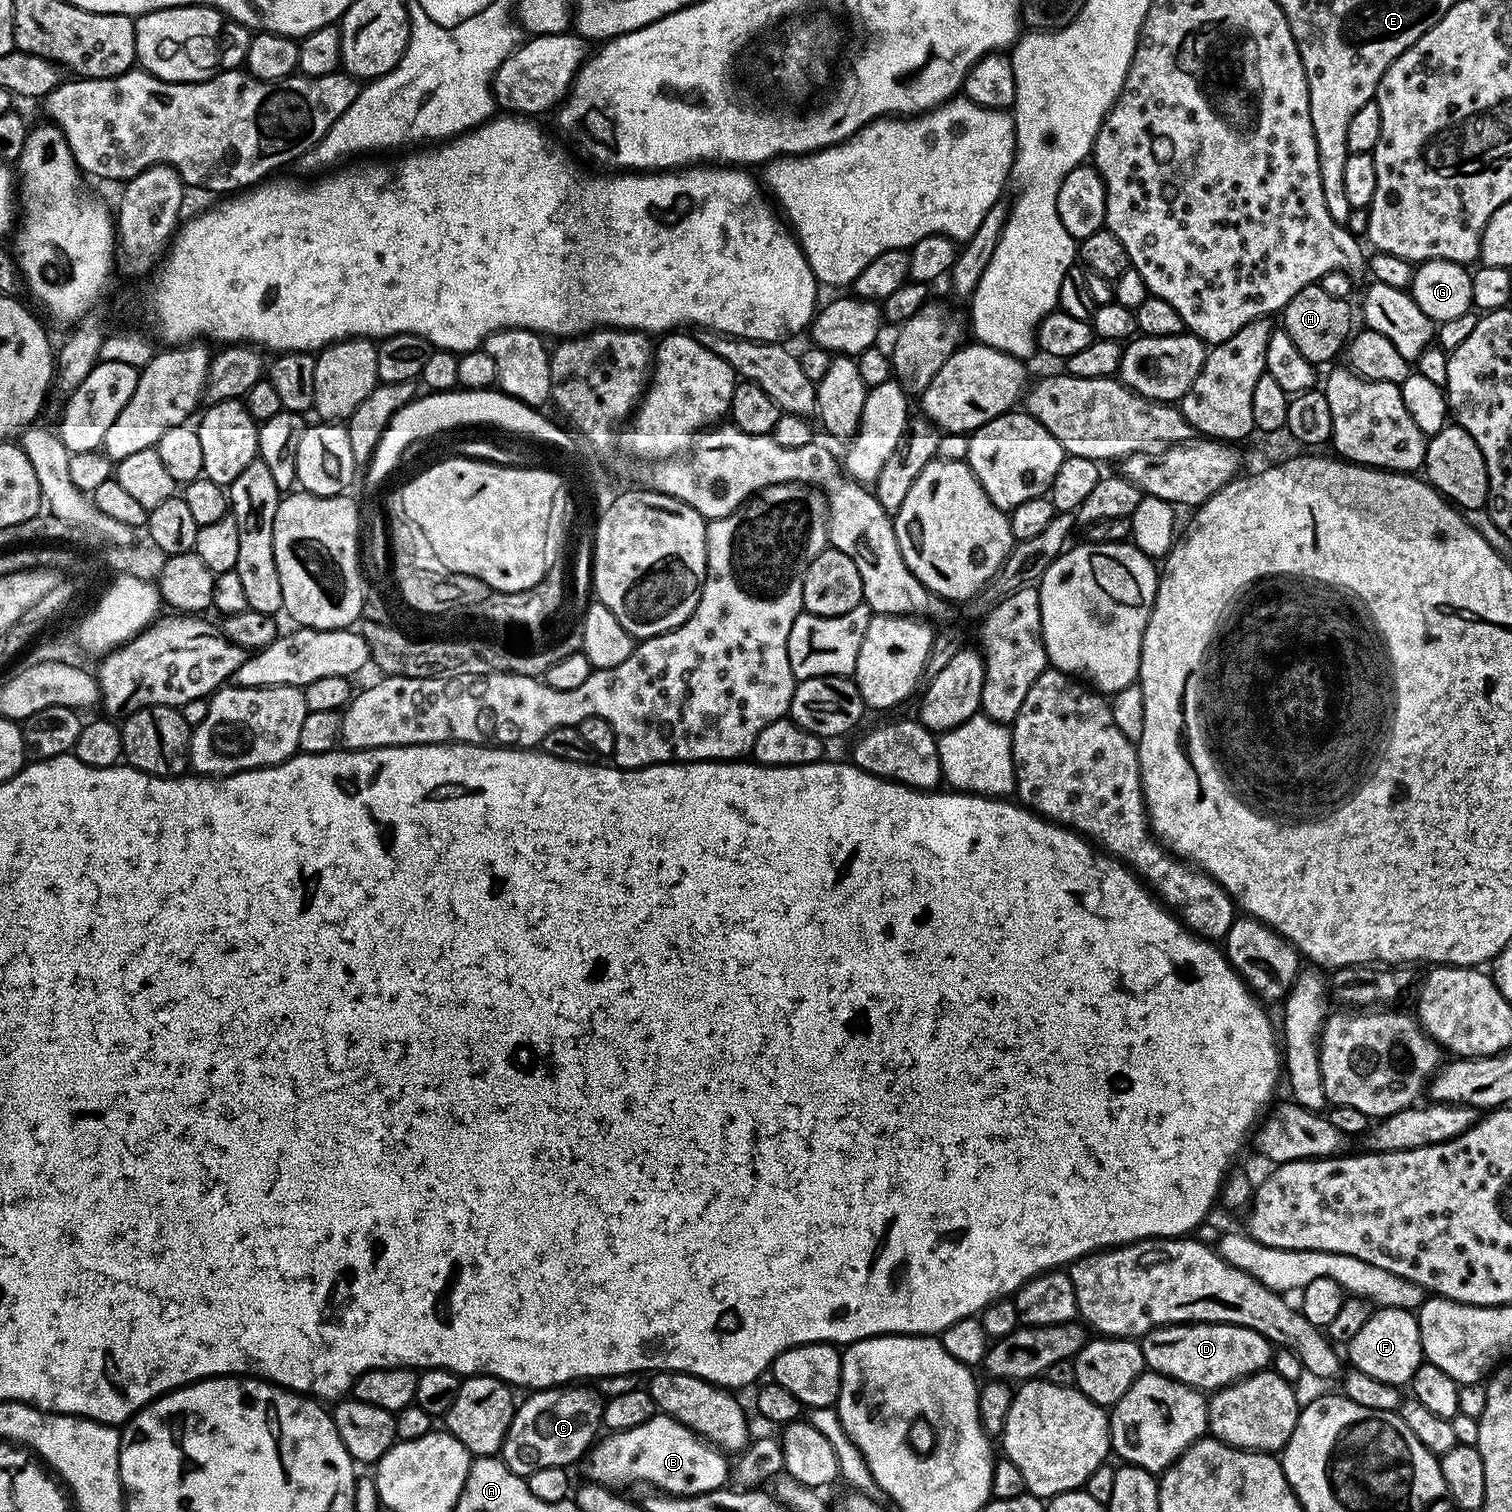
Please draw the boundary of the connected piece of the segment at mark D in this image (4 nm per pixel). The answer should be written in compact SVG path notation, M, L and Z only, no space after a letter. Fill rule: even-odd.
M1164 1324L1138 1340L1145 1365L1191 1388L1211 1394L1243 1376L1263 1372L1272 1363L1274 1346L1258 1330L1237 1324Z

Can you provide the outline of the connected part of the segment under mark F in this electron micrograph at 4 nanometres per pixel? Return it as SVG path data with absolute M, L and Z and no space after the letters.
M1380 1308L1369 1315L1366 1326L1348 1341L1346 1351L1347 1363L1349 1360L1355 1371L1370 1374L1370 1378L1378 1378L1383 1384L1407 1385L1424 1360L1420 1321L1407 1308Z

